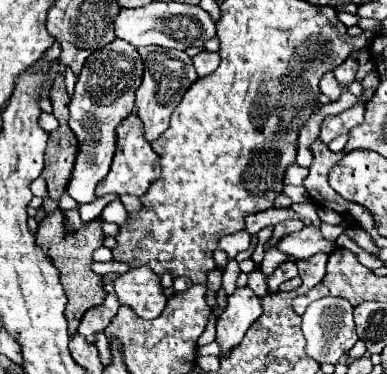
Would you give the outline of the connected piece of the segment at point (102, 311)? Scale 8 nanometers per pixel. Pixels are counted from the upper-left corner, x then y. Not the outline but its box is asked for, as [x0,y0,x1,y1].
[78,293,120,342]

